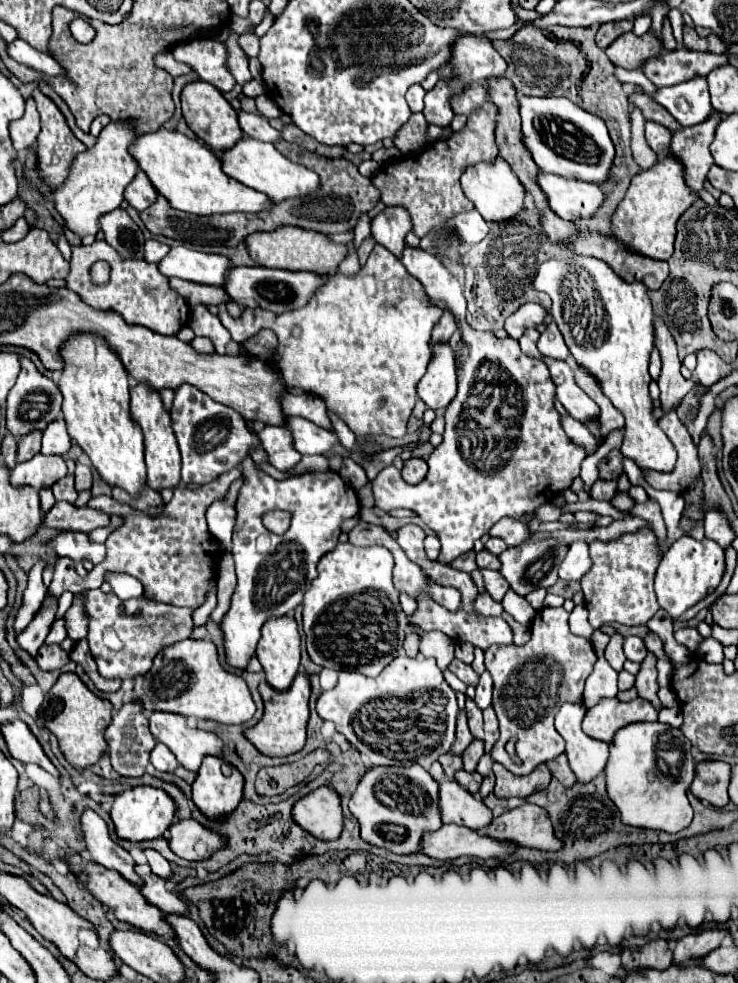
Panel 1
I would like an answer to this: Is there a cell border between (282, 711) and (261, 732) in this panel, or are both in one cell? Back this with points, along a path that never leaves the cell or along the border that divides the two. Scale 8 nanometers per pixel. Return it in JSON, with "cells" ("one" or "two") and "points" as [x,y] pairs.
{"cells":"one","points":[[285,720]]}

